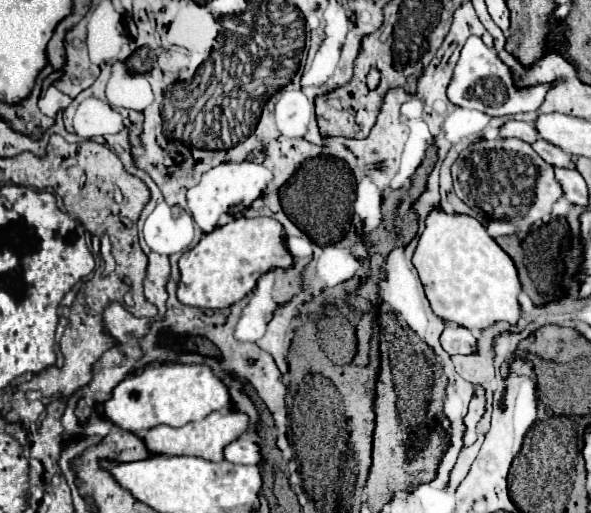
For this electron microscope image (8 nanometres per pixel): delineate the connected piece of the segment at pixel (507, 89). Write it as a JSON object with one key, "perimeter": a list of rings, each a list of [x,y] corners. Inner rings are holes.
{"perimeter":[[[470,37],[462,47],[452,81],[448,85],[448,99],[460,107],[478,109],[492,117],[504,117],[504,115],[524,113],[524,111],[536,111],[542,105],[546,91],[548,85],[538,85],[534,89],[518,91],[512,83],[512,75],[508,67],[498,59],[496,51],[492,47],[486,47],[478,37]]]}

